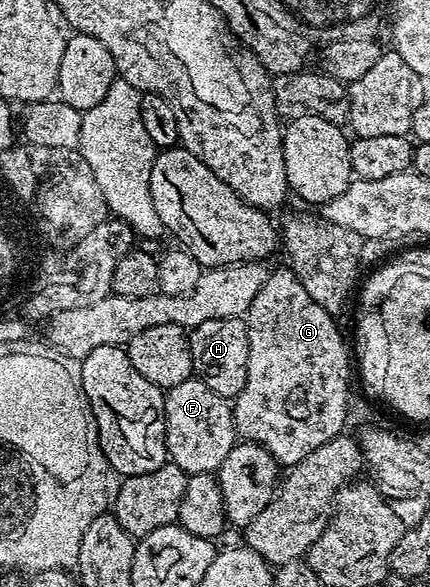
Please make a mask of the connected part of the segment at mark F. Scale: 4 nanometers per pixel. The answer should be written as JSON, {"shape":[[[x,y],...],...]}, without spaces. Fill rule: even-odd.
{"shape":[[[196,378],[179,382],[179,386],[168,389],[165,397],[165,451],[168,459],[185,471],[216,473],[223,458],[232,450],[235,443],[233,409],[230,401],[219,398]]]}

